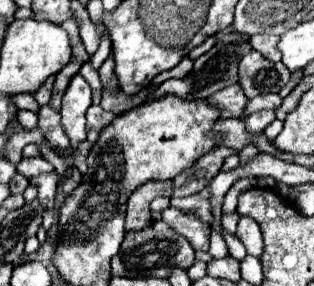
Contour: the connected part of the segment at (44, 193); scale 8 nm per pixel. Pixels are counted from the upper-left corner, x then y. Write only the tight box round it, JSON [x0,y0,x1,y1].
[30,172,60,230]

